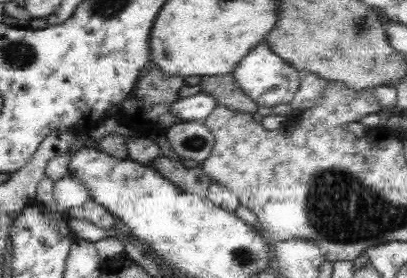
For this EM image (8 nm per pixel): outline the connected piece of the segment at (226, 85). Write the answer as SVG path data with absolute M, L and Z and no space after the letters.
M231 73L201 77L198 88L200 88L200 92L214 96L217 105L226 107L231 111L254 114L258 109L256 103L238 88Z

